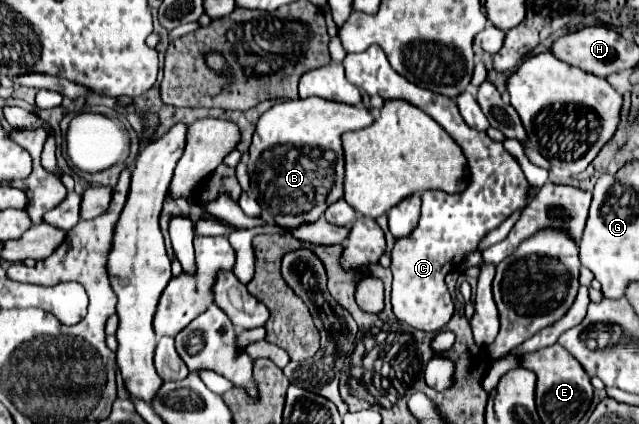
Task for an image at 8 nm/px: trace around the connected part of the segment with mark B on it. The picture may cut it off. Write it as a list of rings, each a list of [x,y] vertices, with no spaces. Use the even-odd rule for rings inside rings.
[[[320,97],[282,101],[268,109],[254,131],[248,173],[250,173],[250,197],[258,201],[262,213],[268,215],[276,225],[298,227],[304,221],[316,221],[324,211],[342,199],[344,195],[344,151],[342,151],[342,133],[352,129],[362,129],[372,125],[374,117],[364,105],[344,105],[338,101],[328,101]]]

